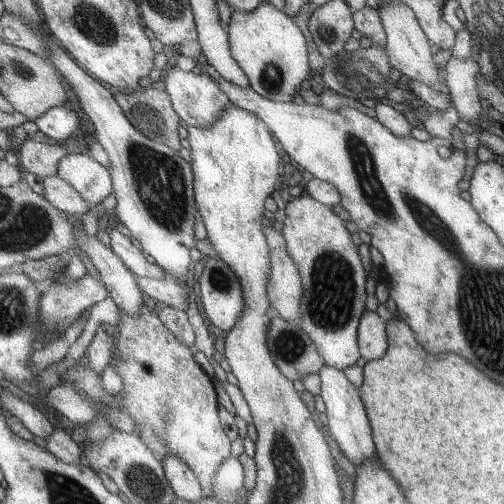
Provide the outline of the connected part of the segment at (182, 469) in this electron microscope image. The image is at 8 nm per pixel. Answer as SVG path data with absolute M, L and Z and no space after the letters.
M171 455L165 457L163 470L166 472L167 482L174 491L175 497L192 503L204 498L197 477L183 461L180 461L180 458Z

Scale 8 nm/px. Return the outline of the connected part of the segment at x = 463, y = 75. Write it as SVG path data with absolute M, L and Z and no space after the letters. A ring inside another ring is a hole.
M473 56L469 60L452 57L445 68L446 83L450 88L451 100L460 120L466 123L478 123L483 109L475 82L480 73L476 57Z

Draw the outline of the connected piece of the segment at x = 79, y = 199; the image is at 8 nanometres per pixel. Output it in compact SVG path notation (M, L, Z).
M57 175L45 179L45 193L44 196L59 210L70 215L81 216L86 214L92 207L76 186Z

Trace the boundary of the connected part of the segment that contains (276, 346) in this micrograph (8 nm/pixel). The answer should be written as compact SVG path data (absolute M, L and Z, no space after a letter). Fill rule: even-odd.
M272 318L268 328L268 346L279 370L292 382L302 382L308 374L318 374L325 366L308 334L294 321Z

